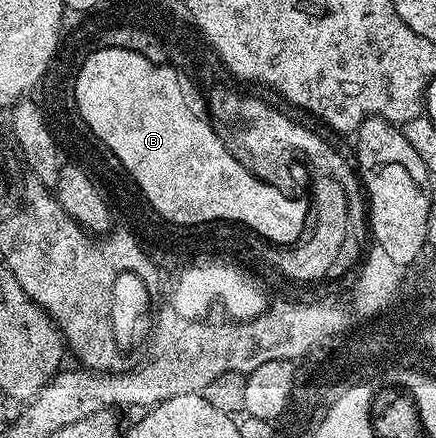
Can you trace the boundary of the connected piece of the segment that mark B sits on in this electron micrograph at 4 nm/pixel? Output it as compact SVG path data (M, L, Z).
M101 49L96 50L85 58L85 74L79 78L77 98L79 105L85 108L86 127L90 134L100 139L106 147L118 157L119 163L123 165L129 176L132 177L133 183L140 189L140 196L145 198L148 205L157 205L160 213L169 213L175 219L177 225L202 225L205 222L248 222L248 227L254 229L255 233L264 238L265 241L272 243L277 247L292 246L300 241L303 236L304 227L310 214L310 202L302 198L289 199L281 195L275 187L259 183L257 177L251 175L248 168L240 160L235 159L221 145L217 145L217 133L204 121L203 118L197 117L195 110L189 106L189 97L187 93L179 91L179 79L170 66L156 65L143 55L135 51L123 49Z

